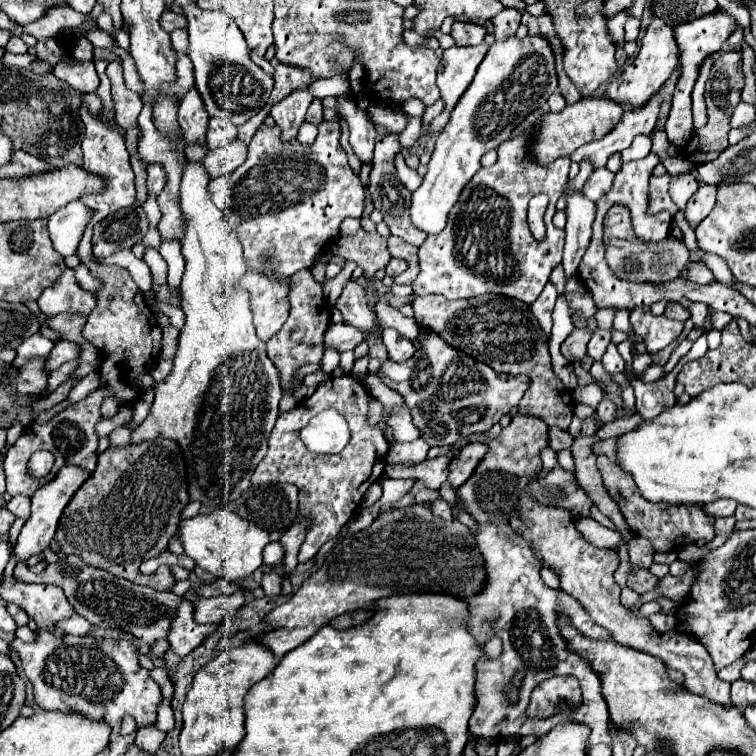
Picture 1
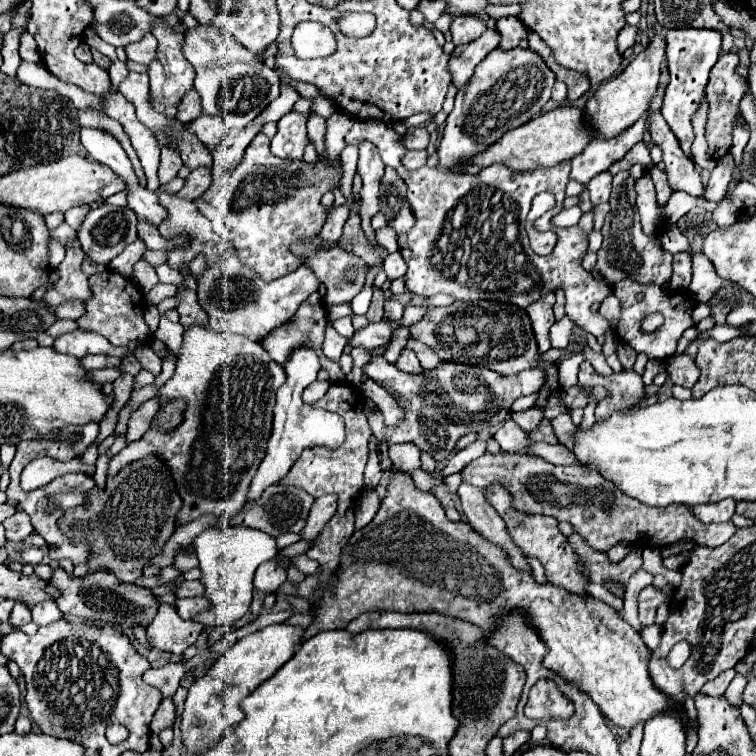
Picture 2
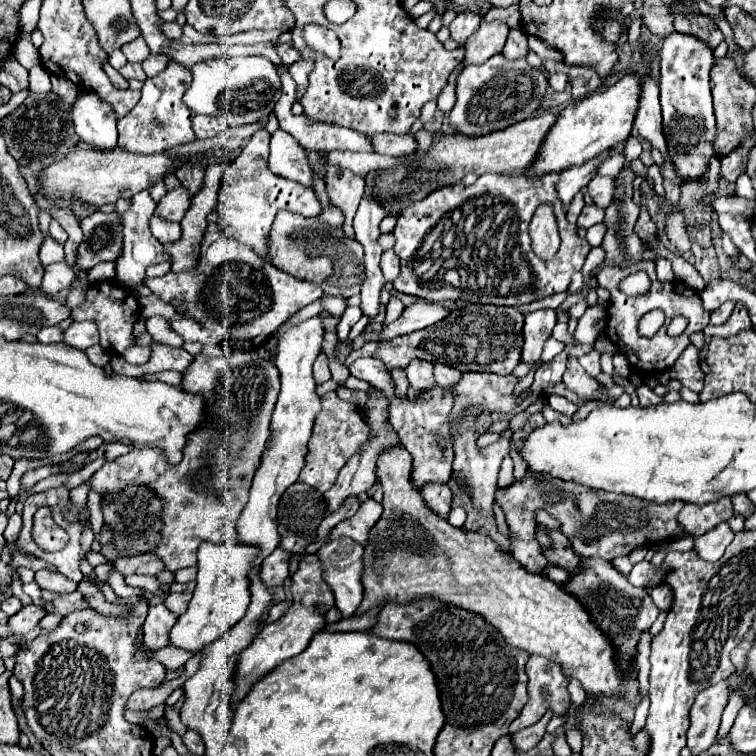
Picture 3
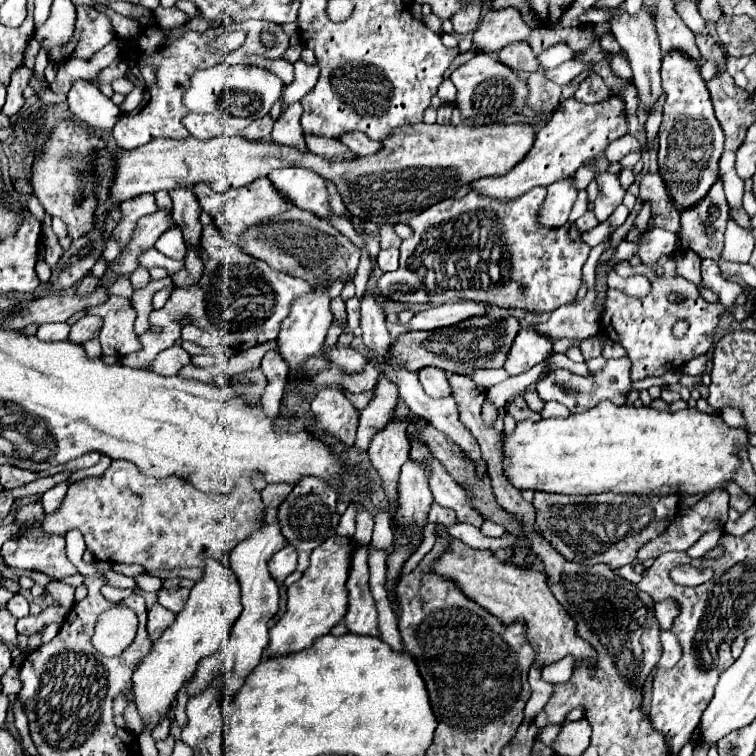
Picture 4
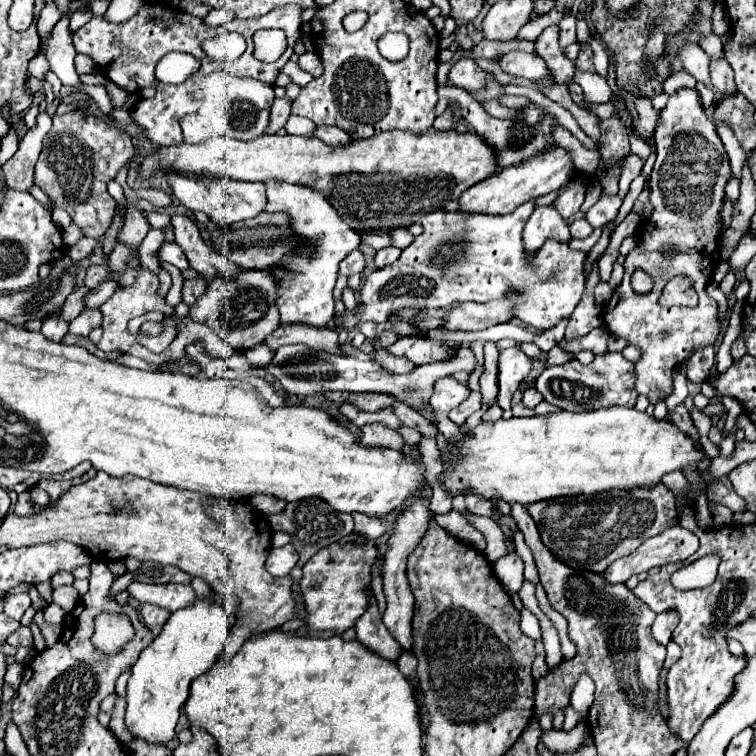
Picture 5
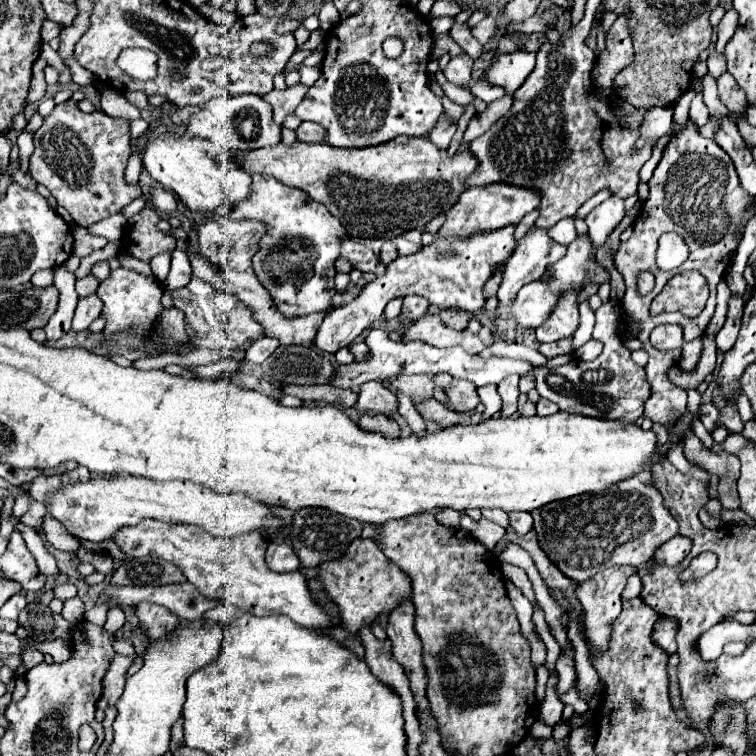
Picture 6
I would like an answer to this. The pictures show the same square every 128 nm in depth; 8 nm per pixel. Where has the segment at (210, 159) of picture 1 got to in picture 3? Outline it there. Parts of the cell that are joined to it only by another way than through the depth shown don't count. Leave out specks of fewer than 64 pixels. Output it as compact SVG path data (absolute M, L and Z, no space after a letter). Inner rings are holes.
M182 184L178 188L174 188L172 192L168 192L160 202L158 202L158 212L174 222L180 222L186 214L186 210L190 208L190 200L192 194L188 192L188 188L184 188Z

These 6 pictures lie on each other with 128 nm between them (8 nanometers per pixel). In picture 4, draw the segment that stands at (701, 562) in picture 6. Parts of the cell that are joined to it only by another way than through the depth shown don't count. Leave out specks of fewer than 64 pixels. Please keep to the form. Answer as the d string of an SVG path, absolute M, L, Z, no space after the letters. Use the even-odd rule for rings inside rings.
M674 568L672 580L684 586L696 586L704 584L712 578L712 570L698 570L698 568Z

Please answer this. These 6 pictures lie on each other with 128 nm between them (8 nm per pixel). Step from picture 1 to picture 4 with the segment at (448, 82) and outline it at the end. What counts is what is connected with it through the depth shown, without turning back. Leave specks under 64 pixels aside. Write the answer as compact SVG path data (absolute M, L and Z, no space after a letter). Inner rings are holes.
M516 8L488 10L474 32L474 48L478 54L498 54L506 44L526 40L530 32ZM348 132L348 134L340 136L340 140L342 140L356 156L372 154L372 152L376 152L376 150L382 150L382 146L384 146L384 142L372 140L372 138L368 138L366 134L362 134L362 132Z

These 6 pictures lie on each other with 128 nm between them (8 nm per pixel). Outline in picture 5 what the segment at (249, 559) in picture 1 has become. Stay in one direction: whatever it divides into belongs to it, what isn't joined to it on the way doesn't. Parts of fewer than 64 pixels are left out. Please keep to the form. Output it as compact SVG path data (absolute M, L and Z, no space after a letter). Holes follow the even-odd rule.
M210 592L206 600L196 598L190 606L172 612L162 632L142 650L132 666L132 676L126 688L126 726L134 736L158 744L166 744L174 736L180 706L190 696L190 684L216 662L220 650L228 642L236 612L238 604L224 602L216 592Z

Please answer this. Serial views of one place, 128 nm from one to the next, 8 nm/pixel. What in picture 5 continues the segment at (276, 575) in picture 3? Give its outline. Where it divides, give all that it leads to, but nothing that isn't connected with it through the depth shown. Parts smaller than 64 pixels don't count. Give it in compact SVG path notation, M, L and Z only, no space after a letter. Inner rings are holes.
M286 544L282 548L272 548L270 554L268 554L268 560L266 560L266 570L272 574L272 576L288 576L290 570L296 566L298 562L298 556L296 556L296 550L292 548L292 544Z

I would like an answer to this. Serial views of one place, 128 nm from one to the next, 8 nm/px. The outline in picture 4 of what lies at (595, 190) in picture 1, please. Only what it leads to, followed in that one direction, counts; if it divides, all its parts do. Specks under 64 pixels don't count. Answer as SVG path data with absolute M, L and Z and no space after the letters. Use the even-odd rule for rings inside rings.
M602 172L596 176L598 182L598 198L594 200L594 214L600 222L604 222L614 210L616 206L622 202L624 198L624 190L620 188L620 180L616 174L610 172Z

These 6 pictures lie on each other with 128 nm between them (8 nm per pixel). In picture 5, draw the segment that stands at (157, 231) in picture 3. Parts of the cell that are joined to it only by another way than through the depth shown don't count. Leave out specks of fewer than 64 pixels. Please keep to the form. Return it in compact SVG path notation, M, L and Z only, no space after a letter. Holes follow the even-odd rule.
M164 242L162 248L160 248L160 252L158 252L158 258L174 264L180 270L186 270L188 268L188 260L186 260L184 252L178 248L176 242Z

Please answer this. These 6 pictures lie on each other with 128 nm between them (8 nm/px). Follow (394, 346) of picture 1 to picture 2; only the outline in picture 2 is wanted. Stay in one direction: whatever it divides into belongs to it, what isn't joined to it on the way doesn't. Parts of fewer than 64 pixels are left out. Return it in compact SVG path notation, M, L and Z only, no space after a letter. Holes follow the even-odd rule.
M404 348L404 350L400 352L400 356L398 356L398 360L396 360L396 368L398 368L398 370L404 370L404 372L420 372L420 370L422 370L416 354L414 354L412 350L408 350L408 348Z

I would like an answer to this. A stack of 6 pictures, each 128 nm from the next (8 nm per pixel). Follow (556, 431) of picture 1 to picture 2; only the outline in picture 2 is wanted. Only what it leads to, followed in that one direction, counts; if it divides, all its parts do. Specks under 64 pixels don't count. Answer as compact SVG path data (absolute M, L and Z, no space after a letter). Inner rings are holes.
M542 420L540 422L540 428L536 432L532 432L532 434L528 434L528 436L534 442L550 442L550 444L556 444L558 442L558 438L556 438L556 434L552 430L552 424L548 420Z

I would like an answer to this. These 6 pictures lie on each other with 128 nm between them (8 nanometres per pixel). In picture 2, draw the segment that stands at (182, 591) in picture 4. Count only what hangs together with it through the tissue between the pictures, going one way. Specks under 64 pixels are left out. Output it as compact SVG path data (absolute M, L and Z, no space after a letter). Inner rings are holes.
M204 596L202 598L186 598L186 600L176 602L176 610L178 610L180 618L184 618L184 620L192 620L196 614L200 614L208 608L212 608L212 604Z

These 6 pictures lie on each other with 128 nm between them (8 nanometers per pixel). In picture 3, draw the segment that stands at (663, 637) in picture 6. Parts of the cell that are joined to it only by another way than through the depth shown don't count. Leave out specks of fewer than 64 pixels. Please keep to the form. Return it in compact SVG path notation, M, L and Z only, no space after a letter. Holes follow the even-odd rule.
M658 584L656 588L650 588L650 596L660 610L668 610L668 602L672 602L672 588L668 588L666 584Z

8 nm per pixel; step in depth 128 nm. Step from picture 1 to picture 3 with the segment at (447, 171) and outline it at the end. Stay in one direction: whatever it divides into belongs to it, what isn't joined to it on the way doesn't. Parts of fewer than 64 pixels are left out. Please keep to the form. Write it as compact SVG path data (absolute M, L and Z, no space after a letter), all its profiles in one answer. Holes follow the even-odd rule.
M504 54L492 56L480 66L462 70L456 82L456 104L450 112L450 126L454 134L486 136L500 128L508 128L538 112L548 94L548 78L542 70L532 68L526 58L508 60Z

